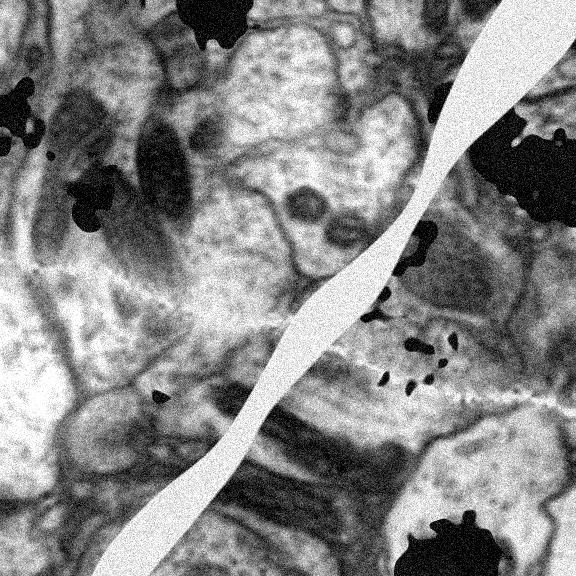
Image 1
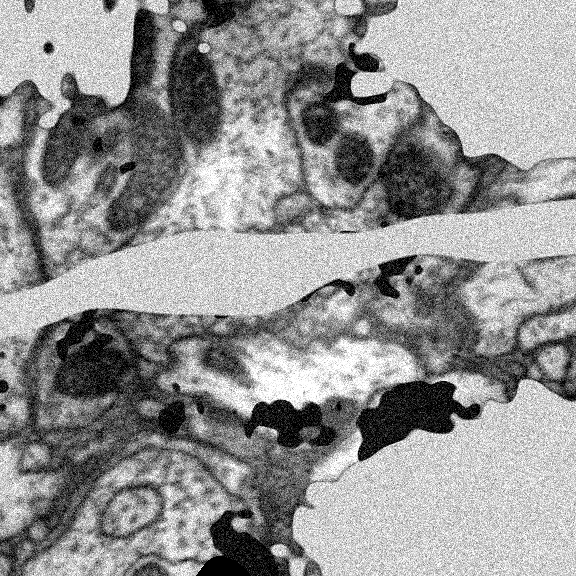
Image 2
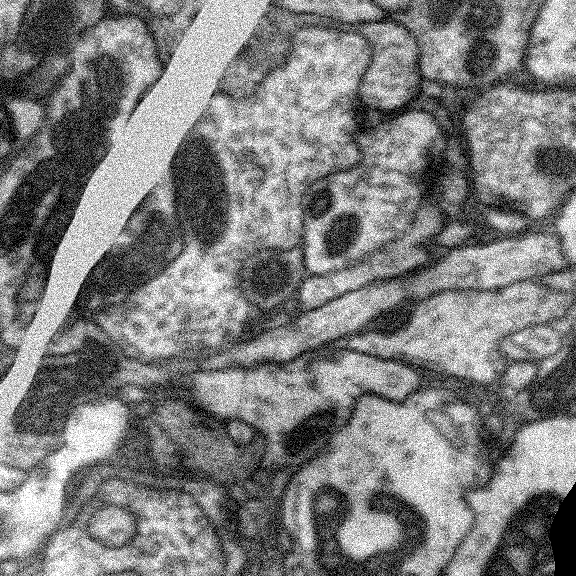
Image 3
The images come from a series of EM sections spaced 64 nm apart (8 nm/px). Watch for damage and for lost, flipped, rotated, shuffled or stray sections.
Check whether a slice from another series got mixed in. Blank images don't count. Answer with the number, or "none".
none

